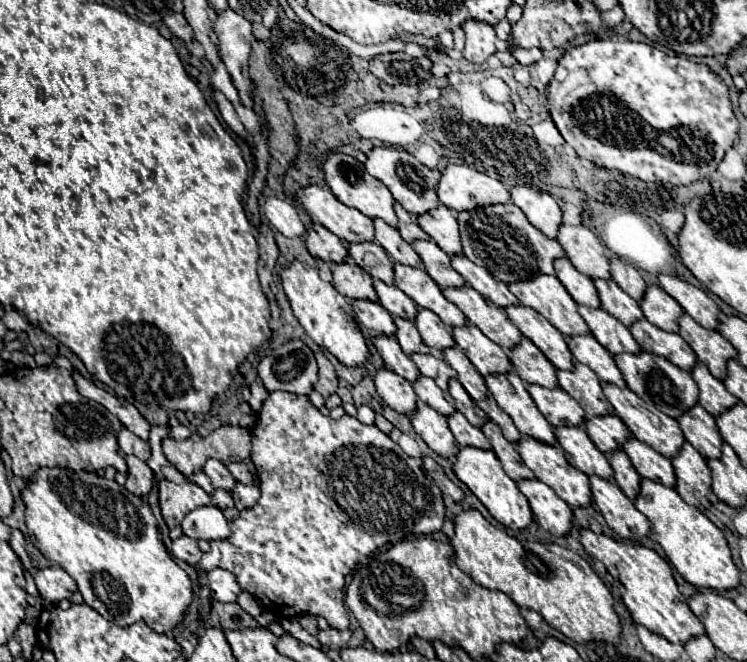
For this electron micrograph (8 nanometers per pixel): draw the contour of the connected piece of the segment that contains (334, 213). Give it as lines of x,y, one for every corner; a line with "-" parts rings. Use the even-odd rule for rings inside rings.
306,185
296,191
296,197
314,223
324,225
342,241
362,243
374,239
372,219
358,209
340,203
328,187

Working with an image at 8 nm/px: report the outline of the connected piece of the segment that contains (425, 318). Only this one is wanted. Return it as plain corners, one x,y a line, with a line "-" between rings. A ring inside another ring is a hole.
420,309
416,319
414,319
420,335
422,335
422,341
432,347
432,349
446,349
446,347
452,347
454,345
454,339
450,337
450,327
444,325
440,321
440,317
436,313
432,313
430,309

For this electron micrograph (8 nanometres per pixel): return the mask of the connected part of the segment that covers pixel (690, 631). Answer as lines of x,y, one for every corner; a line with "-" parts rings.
580,529
580,543
594,559
600,559
606,565
610,575
614,575
624,585
622,601
628,607
634,623
644,625
652,633
666,637
670,643
686,643
690,637
704,633
704,625
686,605
686,597
680,595
670,565
654,549
616,541
590,529

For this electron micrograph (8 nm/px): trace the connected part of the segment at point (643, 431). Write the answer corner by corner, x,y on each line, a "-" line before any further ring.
602,383
602,389
604,389
606,399
608,399
610,405
614,407
614,413
624,421
624,425
630,429
630,433
632,433
638,441
650,445
654,451
662,453
662,455
668,457
668,459
672,459
672,457
680,451
680,447
682,447
682,443
684,443
684,435
682,435
676,419
664,415
664,413
659,412
657,409
651,410
648,405
644,403
644,401
640,401
640,397
634,395
630,389
620,389
620,387
612,385
612,383

